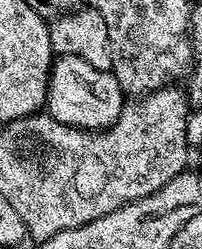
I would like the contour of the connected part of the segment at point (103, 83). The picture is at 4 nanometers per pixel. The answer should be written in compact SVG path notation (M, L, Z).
M59 55L48 81L46 113L49 118L79 130L99 132L113 126L124 111L126 95L111 70L99 70L78 56Z

